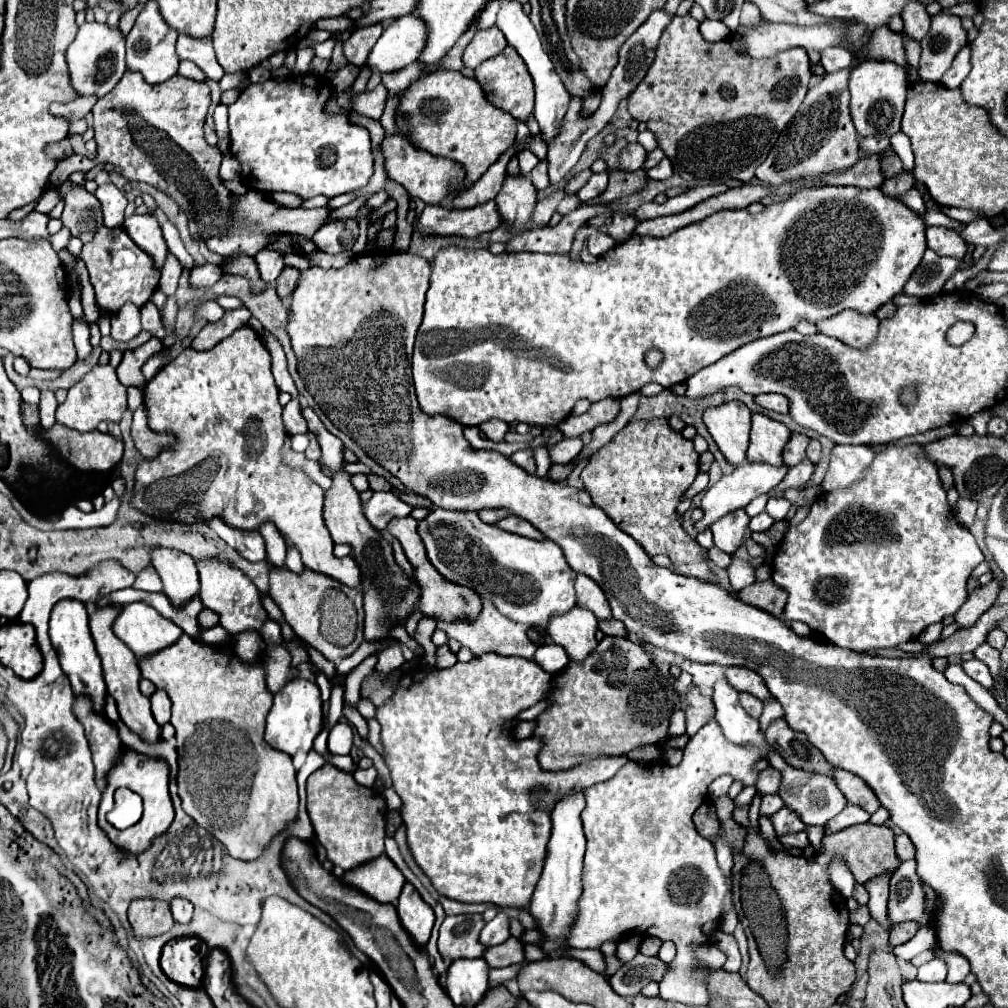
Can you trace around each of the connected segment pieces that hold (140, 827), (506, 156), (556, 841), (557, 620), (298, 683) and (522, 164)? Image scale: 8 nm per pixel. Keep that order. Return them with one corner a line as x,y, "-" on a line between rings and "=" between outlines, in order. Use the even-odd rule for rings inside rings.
123,747
123,757
119,757
119,765
115,765
115,769
111,769
111,773
107,773
107,789
103,789
103,797
101,797
101,805
99,805
99,827
107,833
107,837
121,847
127,853
141,853
145,851
153,837
157,837
159,833
165,833
167,827
173,821
173,803
169,797
169,765
163,763
161,759
155,757
143,757
141,753
135,753
133,749
-
117,787
129,787
131,791
135,791
141,799
143,799
143,817
129,829
115,829
107,819
107,811
111,811
114,805
113,793
=
515,143
503,153
503,157
487,171
487,175
483,175
471,189
467,189
465,193
457,195
453,201
451,201
451,207
453,209
469,209
469,207
475,207
475,205
481,205
481,203
487,203
491,201
499,189
501,189
501,183
506,176
507,164
511,160
513,155
516,155
520,144
=
569,793
559,799
555,809
551,811
551,839
547,843
547,857
541,879
535,887
529,913
537,919
539,929
545,933
543,951
549,957
559,955
559,949
567,945
565,935
575,919
577,913
577,899
583,891
581,887
581,869
583,869
583,855
585,855
585,835
581,823
581,811
585,809
585,793
=
581,607
553,617
547,631
551,633
553,643
561,645
567,651
569,661
575,663
583,661
597,645
597,617
=
295,679
291,683
287,683
273,701
273,707
267,715
267,729
265,729
265,741
287,753
287,755
295,755
297,751
311,751
313,749
313,741
315,737
321,733
323,729
323,699
321,699
321,691
317,687
317,683
311,683
307,679
=
525,149
525,151
521,151
521,153
517,155
517,159
519,159
519,169
521,169
521,175
525,175
525,177
527,177
527,175
531,173
531,169
539,163
539,159
537,159
531,151
527,151
527,149

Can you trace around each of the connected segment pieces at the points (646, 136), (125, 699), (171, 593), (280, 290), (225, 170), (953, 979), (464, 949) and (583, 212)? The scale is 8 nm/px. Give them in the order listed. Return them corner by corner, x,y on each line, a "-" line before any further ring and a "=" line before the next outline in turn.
649,130
640,132
637,141
644,147
644,149
648,153
658,147
658,143
655,139
655,136
=
107,603
105,605
93,605
91,617
89,617
91,635
93,635
93,641
97,645
97,653
103,661
103,677
105,677
107,693
115,699
119,717
125,721
125,725
131,727
135,733
139,733
143,739
155,741
159,737
159,725
155,723
155,719
151,715
149,699
139,691
141,673
139,673
139,665
135,665
137,659
127,649
127,645
119,637
115,637
115,633
113,633
113,623
115,623
115,617
119,615
119,611
123,611
123,609
111,609
=
155,549
151,553
151,565
163,581
163,593
181,605
199,593
199,573
195,559
175,549
=
285,267
283,273
277,277
277,295
279,295
281,299
289,297
291,291
295,289
295,285
297,285
297,279
299,279
299,269
295,269
295,267
=
225,155
221,163
221,177
225,179
235,179
239,175
239,163
235,161
233,155
=
939,941
933,945
931,951
933,951
935,957
939,957
939,959
945,961
945,965
949,969
949,975
947,975
949,983
961,983
969,975
971,965
967,965
967,957
963,957
959,953
947,953
947,951
943,951
943,947
939,945
=
455,915
445,917
439,929
439,953
443,957
483,957
485,945
479,943
479,933
485,921
481,915
=
581,205
575,211
567,213
559,225
551,227
535,227
527,233
519,233
519,237
511,237
507,241
507,251
539,251
539,253
569,253
575,231
585,221
593,219
607,209
601,205

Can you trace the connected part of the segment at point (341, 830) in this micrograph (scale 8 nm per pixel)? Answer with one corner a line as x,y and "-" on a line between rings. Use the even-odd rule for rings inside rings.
329,763
307,779
307,813
311,817
315,837
325,847
327,859
335,867
347,871
383,853
385,811
385,799
375,789
359,785
351,773
343,773

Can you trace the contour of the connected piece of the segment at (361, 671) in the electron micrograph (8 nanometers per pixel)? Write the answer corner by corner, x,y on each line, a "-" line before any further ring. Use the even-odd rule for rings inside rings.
367,657
347,675
347,679
345,679
345,701
347,703
357,705
359,681
363,681
363,677
367,677
367,673
371,673
371,669
375,669
375,657

